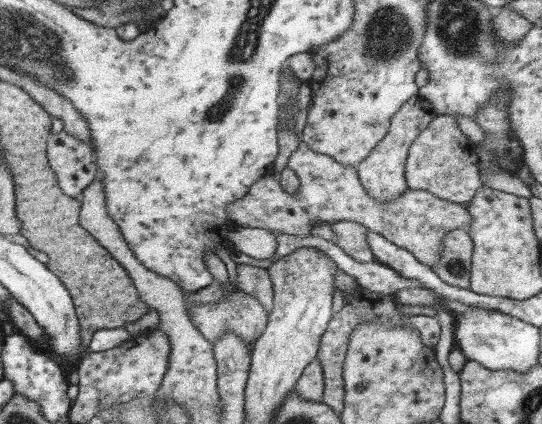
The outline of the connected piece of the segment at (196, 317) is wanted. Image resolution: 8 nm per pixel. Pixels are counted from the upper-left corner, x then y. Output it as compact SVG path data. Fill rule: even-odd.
M233 292L229 297L223 297L219 303L213 305L195 305L191 309L190 318L195 327L203 333L212 344L215 340L219 340L227 330L239 332L239 336L243 336L243 340L253 347L255 343L265 334L267 324L270 322L270 313L263 307L263 303L259 303L259 299L255 299L249 293Z

